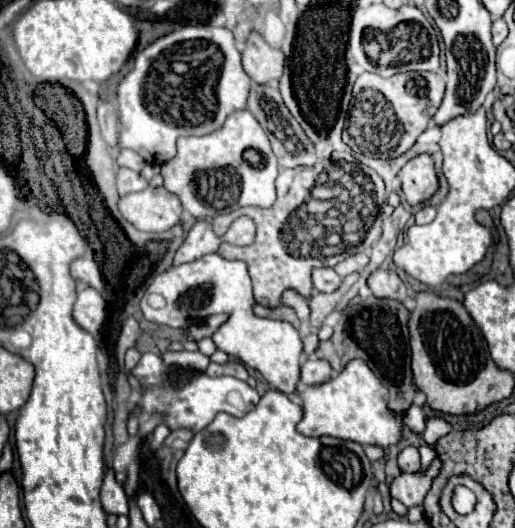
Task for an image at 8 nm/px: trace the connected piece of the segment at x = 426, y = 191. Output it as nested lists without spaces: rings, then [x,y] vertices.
[[[418,155],[398,173],[404,199],[410,207],[426,203],[438,191],[438,175],[430,155]]]

